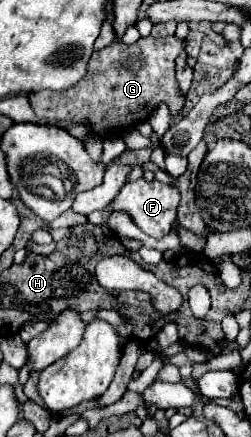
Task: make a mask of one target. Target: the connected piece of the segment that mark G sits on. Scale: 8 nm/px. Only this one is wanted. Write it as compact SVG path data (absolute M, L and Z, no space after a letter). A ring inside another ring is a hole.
M175 34L165 38L145 36L131 46L115 40L111 46L93 52L89 60L89 72L79 82L79 86L73 86L63 92L43 90L29 94L35 116L39 120L83 122L99 138L113 136L117 128L137 126L145 122L161 102L169 104L171 116L175 116L181 112L185 104L185 96L181 94L175 80L175 60L181 52L185 52L185 46L187 42L177 38ZM123 120L137 120L137 122L125 124Z

